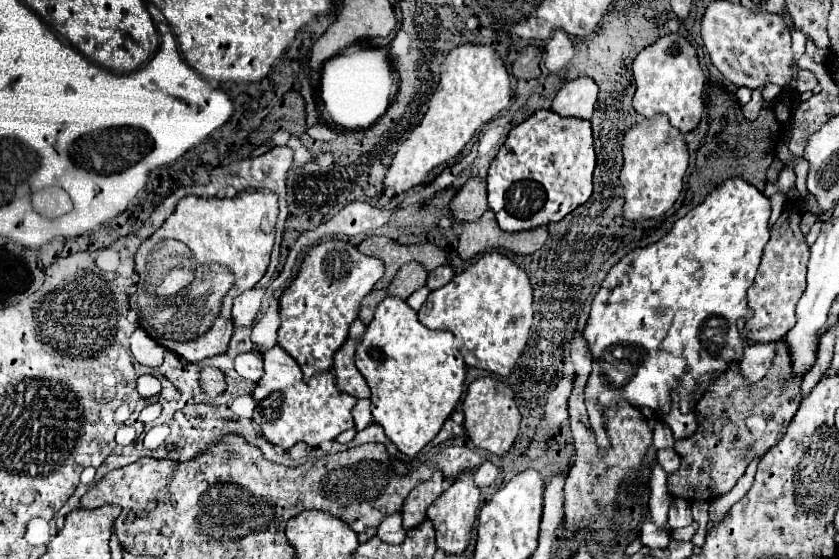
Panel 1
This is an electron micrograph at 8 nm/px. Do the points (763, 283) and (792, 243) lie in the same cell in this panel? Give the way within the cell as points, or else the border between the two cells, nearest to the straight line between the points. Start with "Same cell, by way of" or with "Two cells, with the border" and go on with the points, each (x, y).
Same cell, by way of (781, 264)

